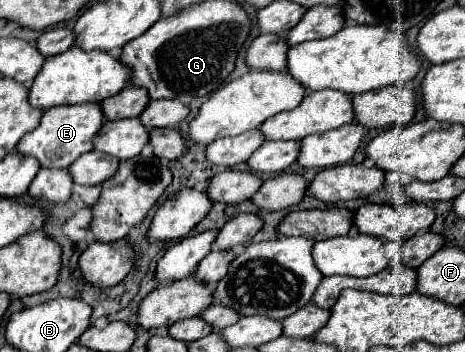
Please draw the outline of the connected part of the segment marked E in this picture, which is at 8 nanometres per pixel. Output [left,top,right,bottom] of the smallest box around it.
[16,104,104,168]

